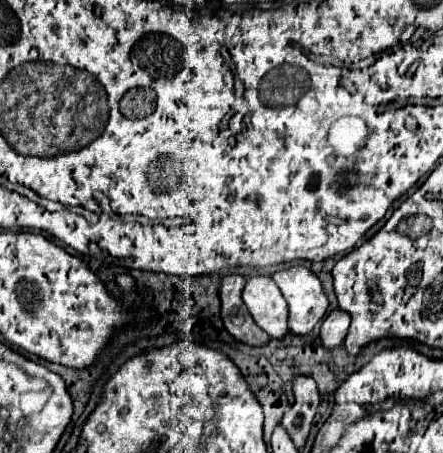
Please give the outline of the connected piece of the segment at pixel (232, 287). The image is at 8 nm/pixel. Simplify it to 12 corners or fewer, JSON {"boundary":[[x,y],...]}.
{"boundary":[[222,278],[224,328],[238,342],[266,346],[242,302],[246,280]]}

